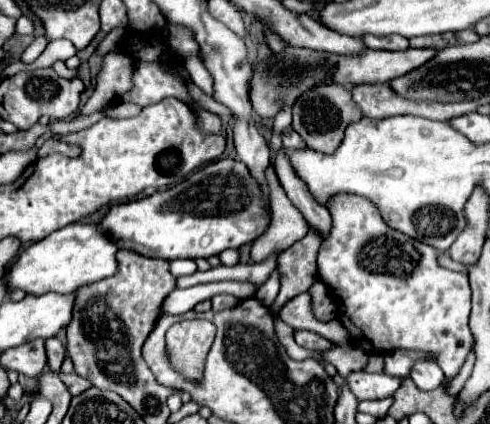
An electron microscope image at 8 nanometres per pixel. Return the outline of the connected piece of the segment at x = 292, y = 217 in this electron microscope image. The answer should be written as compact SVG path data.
M272 166L266 168L266 180L270 184L270 208L272 222L270 228L252 244L252 260L262 262L272 254L288 250L296 240L304 238L308 232L308 222L302 218L300 210L286 198L276 172Z

